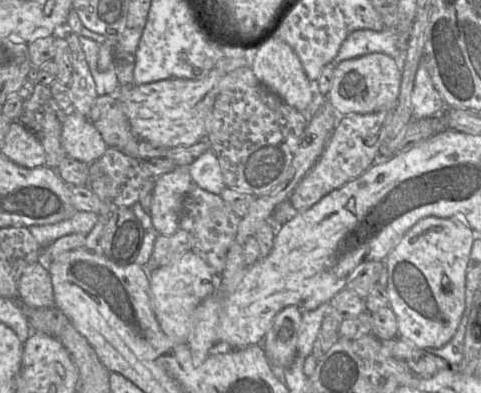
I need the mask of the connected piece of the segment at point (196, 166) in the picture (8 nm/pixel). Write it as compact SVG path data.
M206 150L187 167L191 180L201 189L220 195L226 188L220 165L212 150Z

